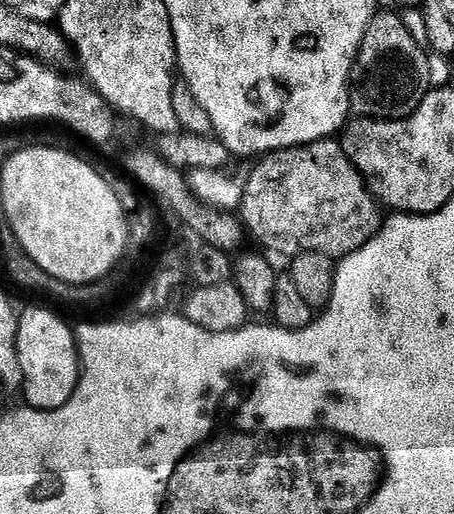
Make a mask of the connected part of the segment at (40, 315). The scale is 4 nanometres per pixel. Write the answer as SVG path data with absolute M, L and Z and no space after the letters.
M30 306L18 316L18 355L22 369L21 397L26 397L25 405L32 410L58 410L74 395L78 387L80 359L75 331L62 318L57 318L50 310L42 306Z

